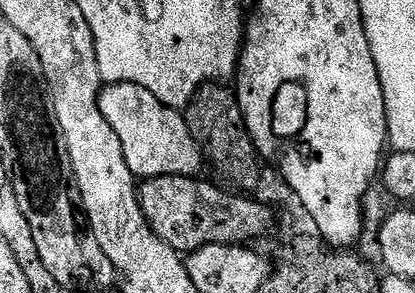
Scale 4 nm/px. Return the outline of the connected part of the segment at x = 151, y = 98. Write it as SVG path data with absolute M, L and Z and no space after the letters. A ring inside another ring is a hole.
M105 85L97 98L103 119L111 123L111 131L119 139L123 147L123 159L127 159L127 167L132 171L134 178L148 179L150 177L197 177L200 174L203 158L201 149L191 139L191 131L187 131L184 116L170 105L164 105L151 91L138 85Z

